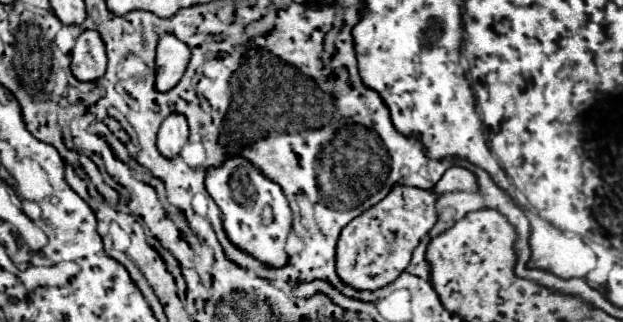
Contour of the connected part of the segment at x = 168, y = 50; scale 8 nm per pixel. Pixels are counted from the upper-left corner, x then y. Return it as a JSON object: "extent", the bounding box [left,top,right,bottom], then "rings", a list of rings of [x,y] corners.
{"extent":[156,34,190,92],"rings":[[[164,34],[156,48],[156,90],[166,92],[178,84],[190,62],[190,48],[174,34]]]}

